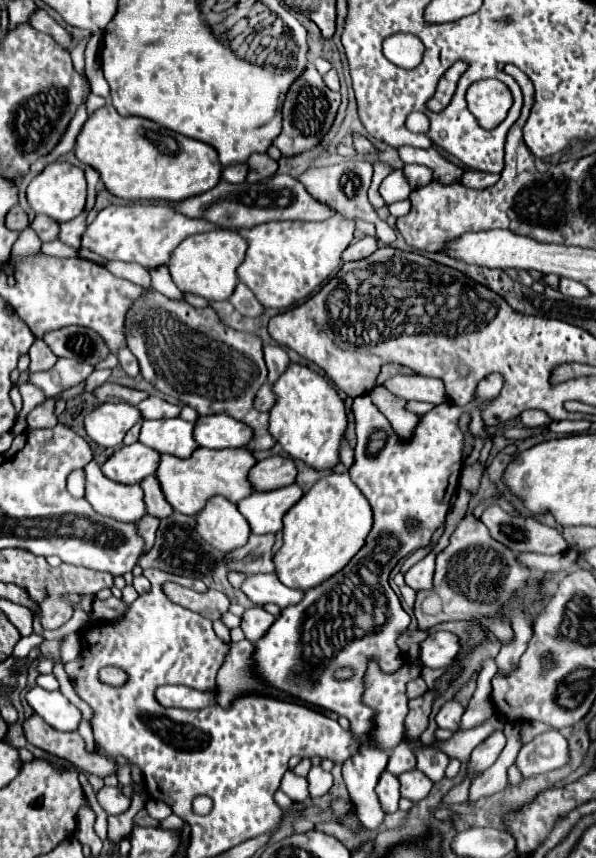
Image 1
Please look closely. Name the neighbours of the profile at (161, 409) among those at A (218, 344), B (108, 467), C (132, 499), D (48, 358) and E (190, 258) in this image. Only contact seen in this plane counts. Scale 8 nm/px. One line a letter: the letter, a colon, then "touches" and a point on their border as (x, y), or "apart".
A: touches (170, 399)
B: apart
C: apart
D: apart
E: apart

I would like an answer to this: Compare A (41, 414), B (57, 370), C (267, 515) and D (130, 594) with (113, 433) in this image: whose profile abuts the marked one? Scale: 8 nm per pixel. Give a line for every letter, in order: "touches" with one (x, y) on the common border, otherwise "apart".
A: apart
B: apart
C: apart
D: apart

